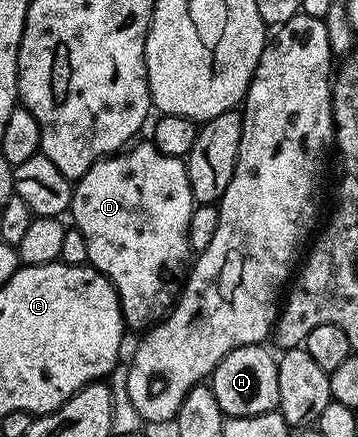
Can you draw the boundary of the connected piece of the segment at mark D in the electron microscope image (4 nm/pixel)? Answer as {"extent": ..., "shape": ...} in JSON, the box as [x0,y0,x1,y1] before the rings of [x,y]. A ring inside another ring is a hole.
{"extent":[71,140,195,332],"shape":[[[145,140],[145,142],[140,142],[138,141],[136,144],[130,145],[118,153],[110,154],[107,158],[101,158],[83,177],[76,179],[75,185],[73,186],[71,215],[73,214],[72,225],[79,232],[83,232],[83,240],[87,240],[88,265],[94,266],[117,289],[117,299],[121,305],[121,314],[125,317],[126,327],[130,331],[138,330],[138,332],[144,332],[156,326],[161,319],[167,317],[169,311],[177,303],[177,299],[183,289],[183,283],[187,277],[187,263],[191,258],[188,228],[191,224],[195,203],[193,193],[191,192],[191,184],[189,183],[188,165],[180,158],[167,156],[163,152],[159,152],[159,148],[154,146],[152,141]]]}

